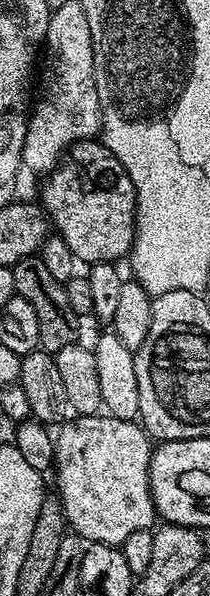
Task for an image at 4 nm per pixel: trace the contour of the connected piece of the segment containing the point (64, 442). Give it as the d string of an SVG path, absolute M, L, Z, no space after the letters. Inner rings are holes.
M76 416L65 421L59 430L54 438L54 475L56 474L56 486L60 489L58 497L64 509L64 519L68 521L69 527L85 543L101 542L118 547L123 547L126 536L149 529L153 525L151 522L157 521L158 515L148 487L148 470L151 468L154 446L143 425L136 420L122 420L111 416Z

